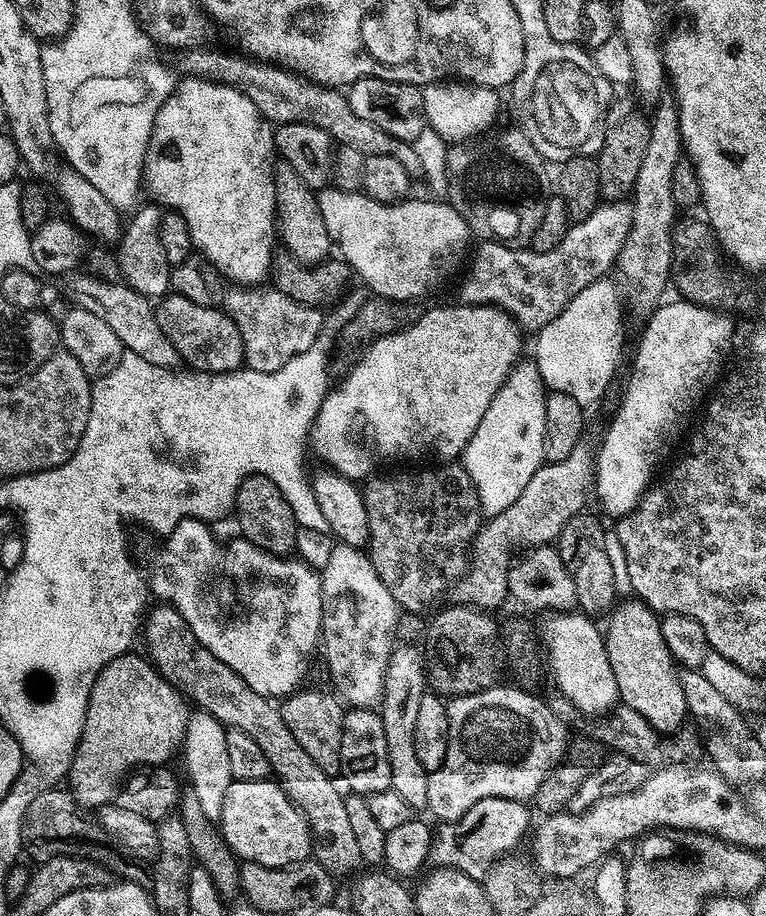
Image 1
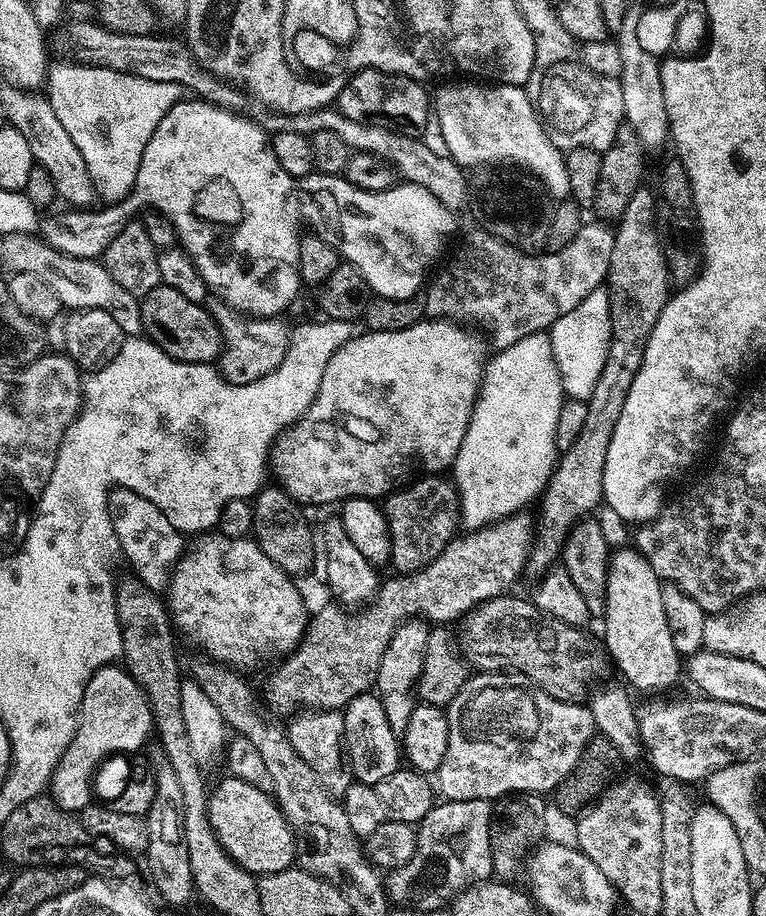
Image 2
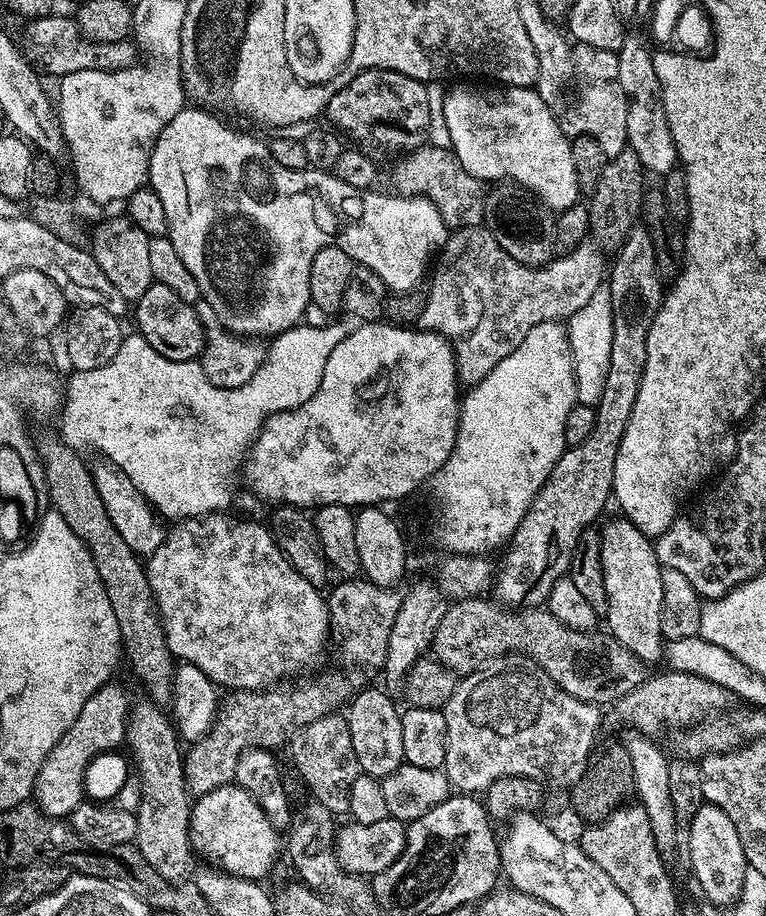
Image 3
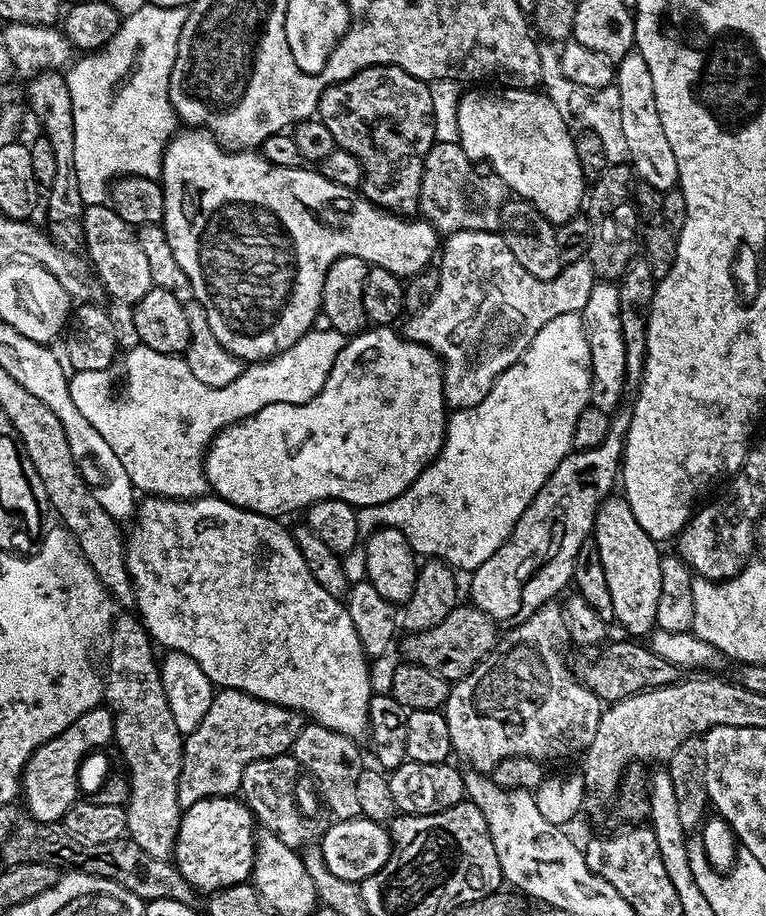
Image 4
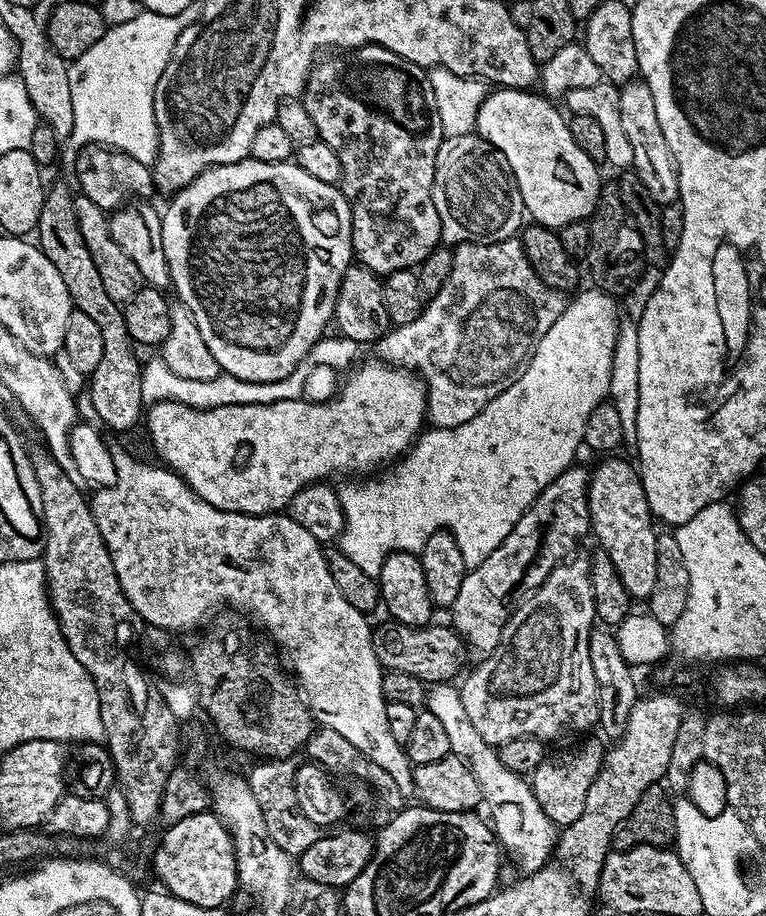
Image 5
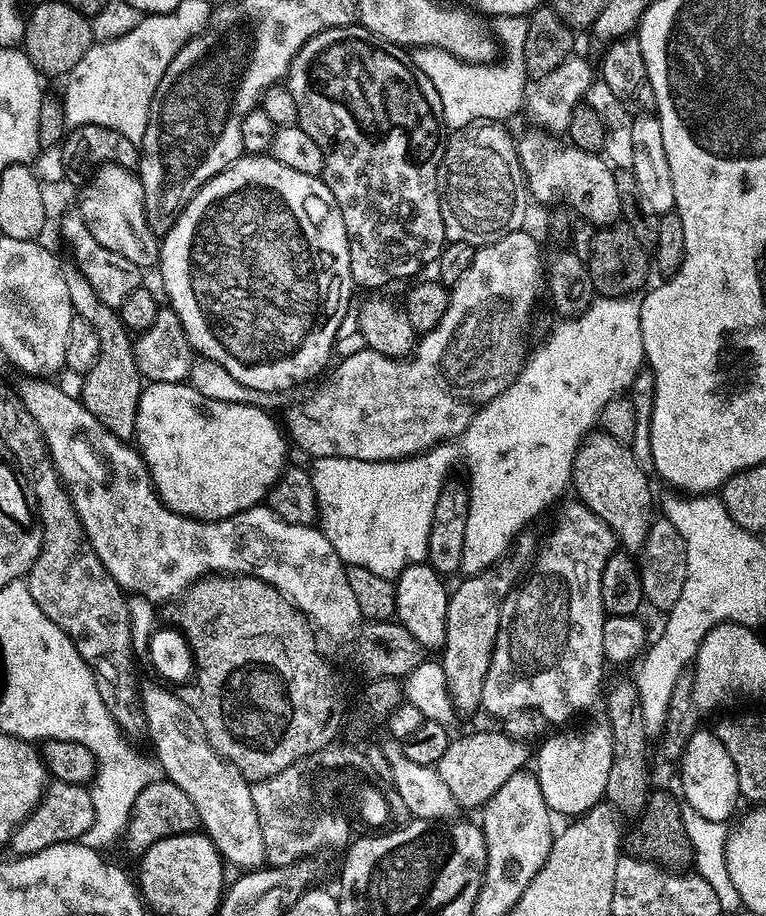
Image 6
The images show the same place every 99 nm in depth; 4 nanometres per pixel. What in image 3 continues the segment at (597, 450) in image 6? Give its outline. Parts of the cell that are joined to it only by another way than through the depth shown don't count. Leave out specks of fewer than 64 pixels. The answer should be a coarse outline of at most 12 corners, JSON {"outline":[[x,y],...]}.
{"outline":[[629,520],[600,532],[607,631],[651,666],[664,655],[662,574]]}

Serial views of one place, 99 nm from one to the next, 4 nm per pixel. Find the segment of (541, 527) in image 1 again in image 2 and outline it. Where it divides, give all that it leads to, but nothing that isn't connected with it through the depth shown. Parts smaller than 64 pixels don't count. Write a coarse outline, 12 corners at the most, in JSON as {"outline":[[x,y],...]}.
{"outline":[[531,511],[465,531],[361,614],[320,608],[268,680],[273,709],[342,710],[401,624],[505,595]]}

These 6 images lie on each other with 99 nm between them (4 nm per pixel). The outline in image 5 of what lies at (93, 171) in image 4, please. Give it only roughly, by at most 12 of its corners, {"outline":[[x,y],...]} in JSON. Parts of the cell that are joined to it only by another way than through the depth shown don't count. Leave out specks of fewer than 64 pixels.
{"outline":[[200,4],[141,11],[68,65],[73,149],[149,166],[154,90]]}

